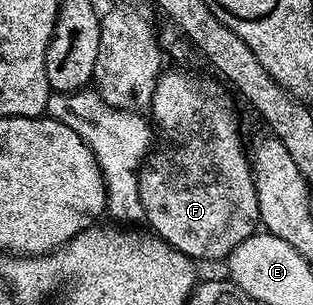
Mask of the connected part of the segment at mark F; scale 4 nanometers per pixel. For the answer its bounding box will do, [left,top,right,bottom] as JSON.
[139,71,260,262]

